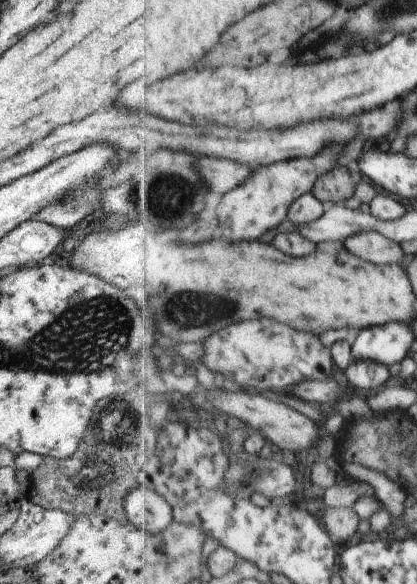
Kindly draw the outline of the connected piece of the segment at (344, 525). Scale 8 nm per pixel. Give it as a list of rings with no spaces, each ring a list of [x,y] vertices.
[[[327,507],[324,519],[327,530],[337,543],[347,545],[358,539],[362,521],[353,508]]]

